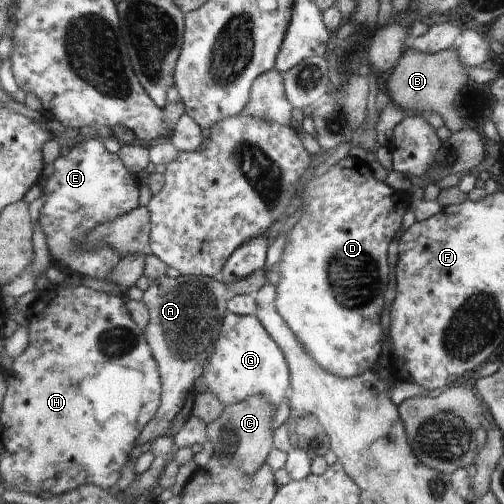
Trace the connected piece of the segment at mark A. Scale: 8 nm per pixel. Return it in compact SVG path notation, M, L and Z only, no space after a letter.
M186 275L175 279L164 276L149 281L143 293L141 301L149 310L146 340L150 340L153 358L158 360L158 368L162 368L162 412L158 412L158 420L142 432L138 446L160 437L175 437L194 416L194 402L198 396L198 385L203 380L204 364L208 362L212 348L217 346L229 299L234 296L219 278Z

